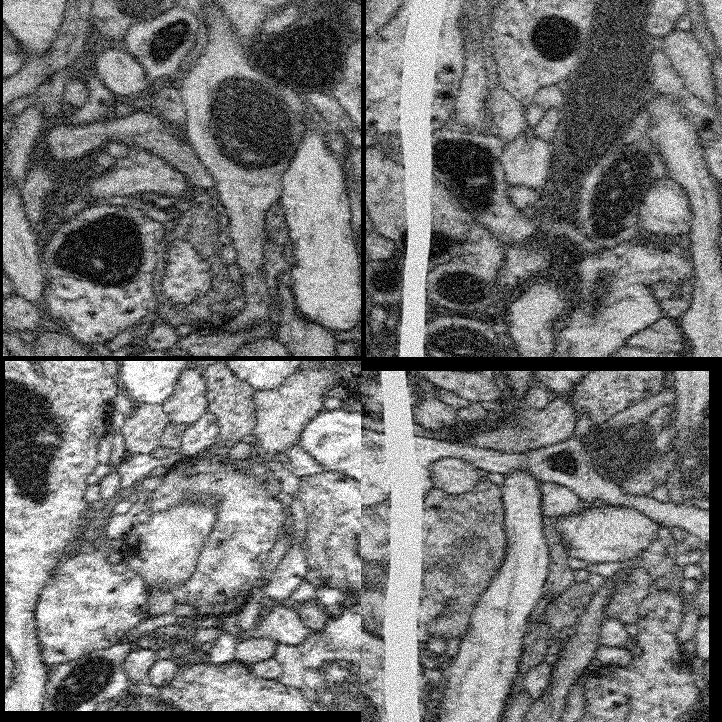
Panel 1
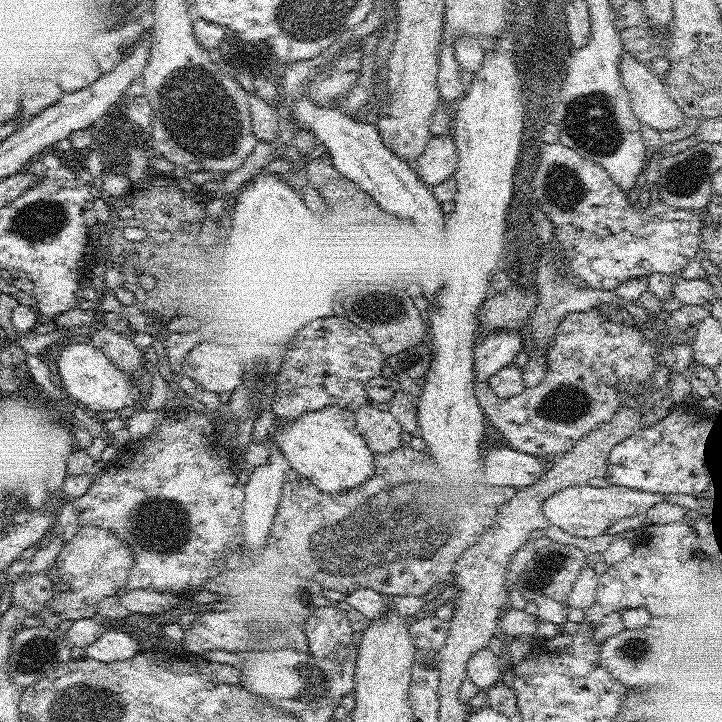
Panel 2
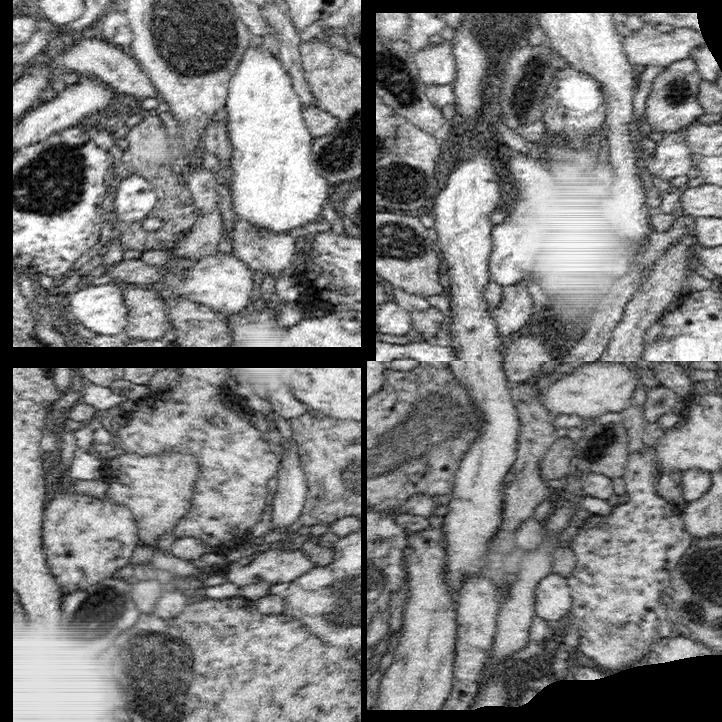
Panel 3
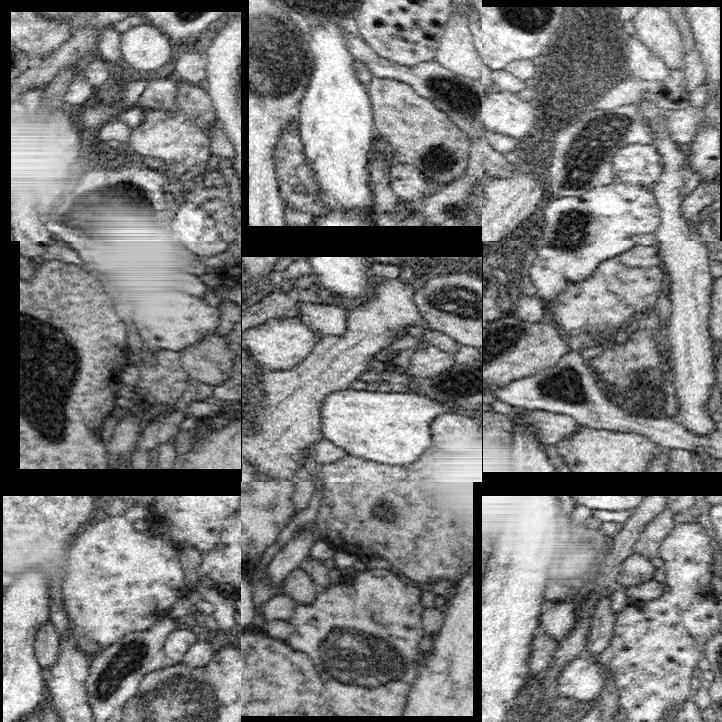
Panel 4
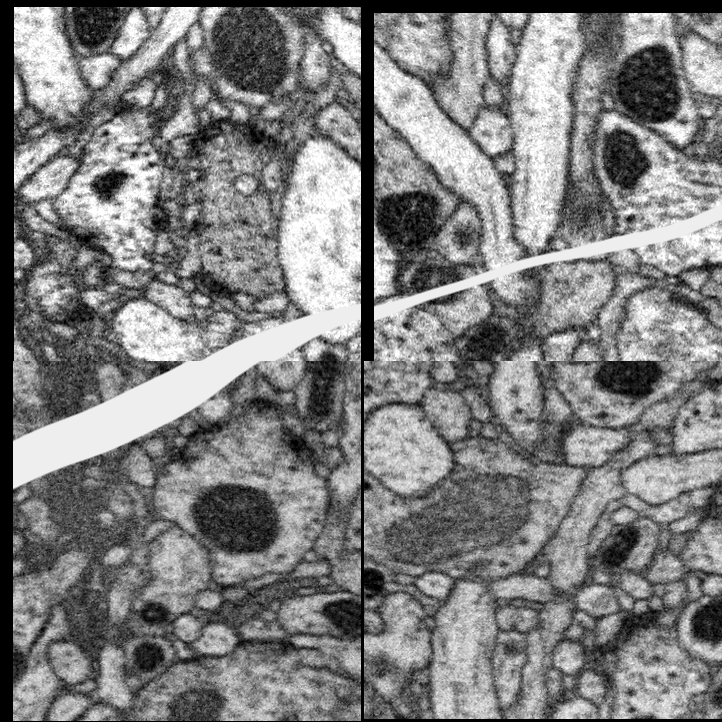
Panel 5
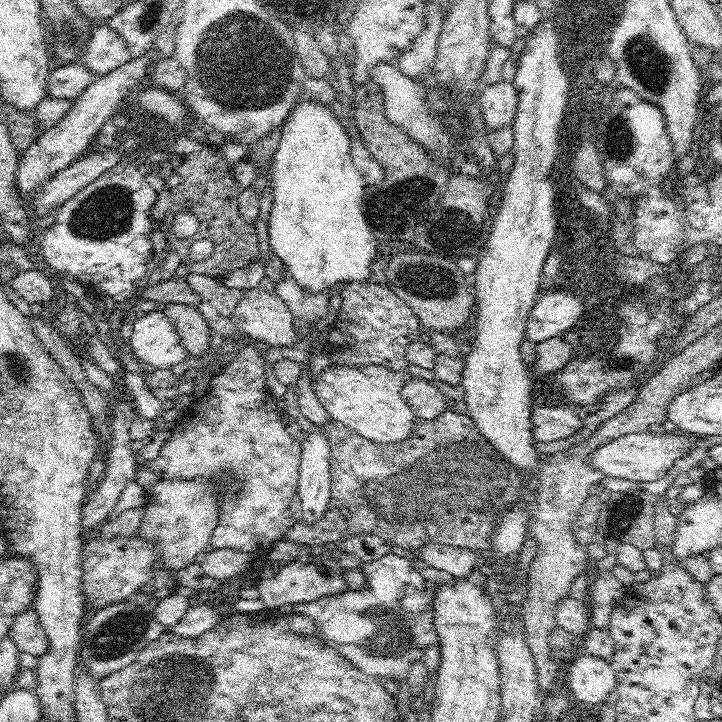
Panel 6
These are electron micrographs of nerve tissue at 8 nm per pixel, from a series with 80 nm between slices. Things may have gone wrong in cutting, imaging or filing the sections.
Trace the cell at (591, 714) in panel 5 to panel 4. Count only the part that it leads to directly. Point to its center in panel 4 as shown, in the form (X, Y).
(581, 678)

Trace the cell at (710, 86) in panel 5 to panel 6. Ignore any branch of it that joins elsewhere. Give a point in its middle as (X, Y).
(699, 21)

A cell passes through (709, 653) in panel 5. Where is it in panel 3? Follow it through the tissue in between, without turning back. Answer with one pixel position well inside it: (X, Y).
(704, 516)

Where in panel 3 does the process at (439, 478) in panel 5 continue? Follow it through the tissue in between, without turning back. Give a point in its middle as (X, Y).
(346, 378)

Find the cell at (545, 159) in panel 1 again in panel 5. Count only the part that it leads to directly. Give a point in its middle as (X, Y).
(493, 131)

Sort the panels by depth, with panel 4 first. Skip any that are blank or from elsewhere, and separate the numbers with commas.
4, 1, 3, 6, 2, 5

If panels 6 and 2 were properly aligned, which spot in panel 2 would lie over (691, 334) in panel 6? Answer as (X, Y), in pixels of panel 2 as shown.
(640, 369)

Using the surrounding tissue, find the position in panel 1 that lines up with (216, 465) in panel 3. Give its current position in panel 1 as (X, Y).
(224, 523)

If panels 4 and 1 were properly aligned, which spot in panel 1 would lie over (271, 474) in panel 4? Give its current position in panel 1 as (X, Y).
(249, 492)

